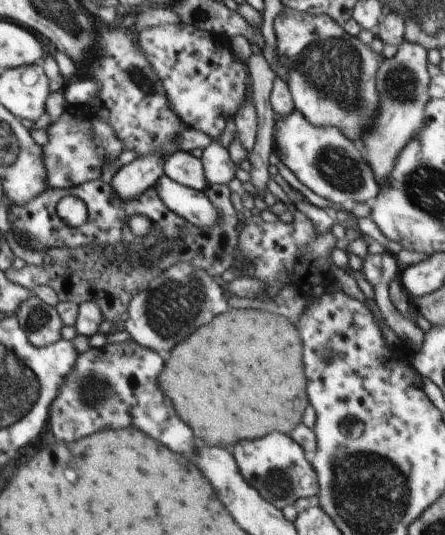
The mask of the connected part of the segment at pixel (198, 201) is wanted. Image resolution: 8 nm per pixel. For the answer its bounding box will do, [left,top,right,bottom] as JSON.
[153,174,218,227]

